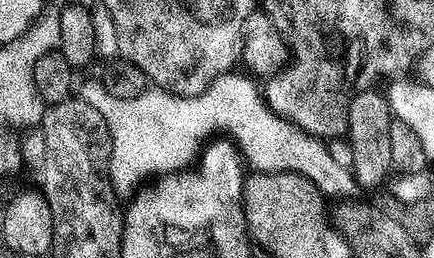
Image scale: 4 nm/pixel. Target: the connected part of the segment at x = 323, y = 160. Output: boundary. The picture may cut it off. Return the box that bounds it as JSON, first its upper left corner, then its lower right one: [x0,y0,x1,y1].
[80,73,359,200]

